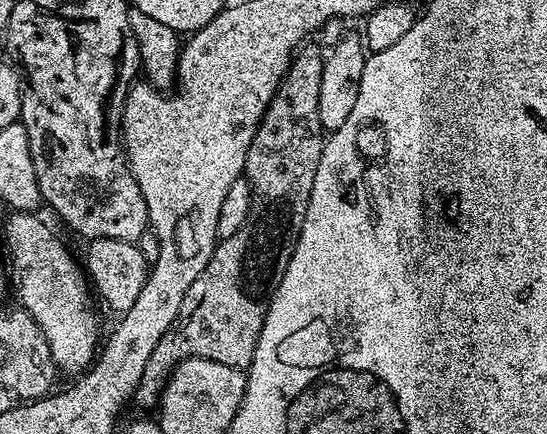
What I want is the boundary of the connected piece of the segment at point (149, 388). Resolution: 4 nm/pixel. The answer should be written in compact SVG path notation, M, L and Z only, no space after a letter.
M304 44L291 58L287 74L283 76L279 90L253 135L249 155L245 155L243 177L251 186L251 207L247 210L245 223L232 237L216 244L205 271L201 271L193 287L189 287L181 303L181 311L177 311L177 319L171 324L169 331L161 335L157 347L153 347L153 355L149 355L149 363L145 363L145 375L141 375L141 383L133 398L134 404L139 404L143 409L154 410L158 406L171 372L190 357L213 359L213 363L225 363L225 367L237 367L244 371L251 368L261 327L271 306L271 296L281 283L289 267L289 259L297 247L297 239L305 223L305 211L309 207L309 195L313 195L317 163L321 163L323 154L325 130L317 116L317 95L321 91L321 71L325 57L322 52L319 54L318 44L311 44Z

